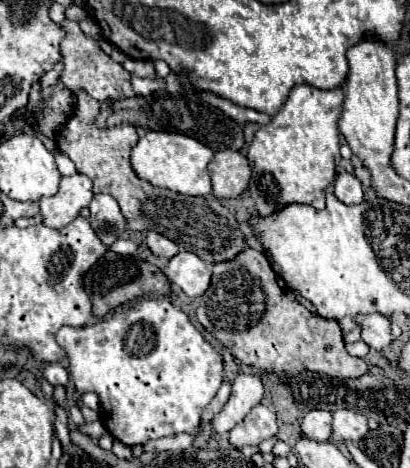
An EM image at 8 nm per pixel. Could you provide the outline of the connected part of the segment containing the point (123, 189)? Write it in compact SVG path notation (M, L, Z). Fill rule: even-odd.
M75 91L75 95L79 99L77 115L71 117L67 121L67 125L59 131L55 151L59 151L61 155L69 157L75 163L77 173L87 175L93 181L93 191L95 193L109 193L119 203L121 213L123 213L123 217L125 217L125 221L127 221L127 225L129 225L131 231L157 231L157 233L165 235L167 239L173 239L179 245L179 249L193 251L197 257L201 257L203 261L207 261L211 265L213 263L221 263L225 259L233 259L235 255L239 255L241 251L245 251L245 247L247 247L245 235L239 229L239 223L237 223L235 215L231 213L231 209L227 209L215 197L211 197L211 205L209 205L207 197L187 197L187 195L181 195L181 193L173 193L173 191L167 191L167 189L153 187L147 181L139 179L133 173L131 163L129 163L129 153L131 153L131 149L135 147L135 143L139 139L135 127L133 125L119 125L119 127L113 127L113 129L97 129L93 125L93 119L95 119L97 111L103 109L105 105L109 105L111 101L99 103L97 99L89 97L85 91Z

